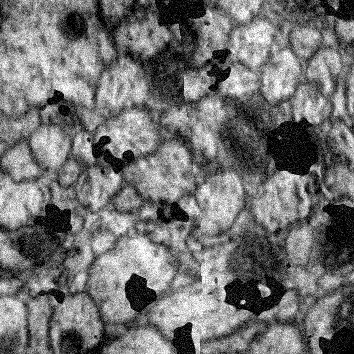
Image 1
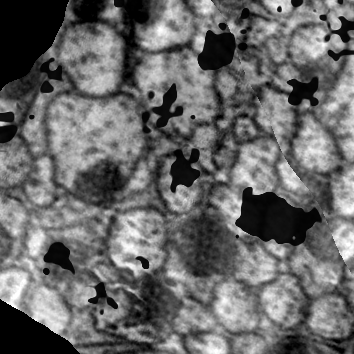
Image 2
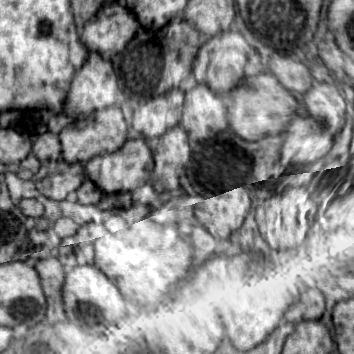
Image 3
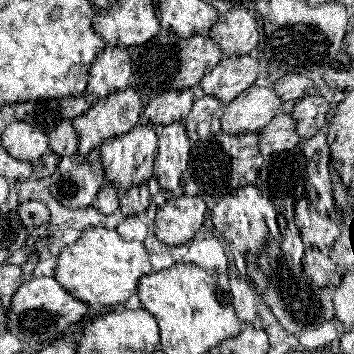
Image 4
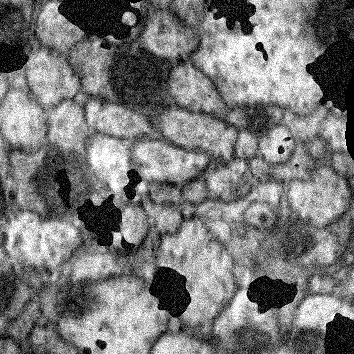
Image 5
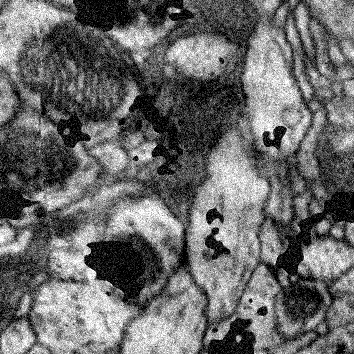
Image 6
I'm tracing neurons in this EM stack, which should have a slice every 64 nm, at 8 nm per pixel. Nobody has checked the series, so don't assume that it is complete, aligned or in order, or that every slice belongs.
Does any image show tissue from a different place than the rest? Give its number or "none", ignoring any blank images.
6

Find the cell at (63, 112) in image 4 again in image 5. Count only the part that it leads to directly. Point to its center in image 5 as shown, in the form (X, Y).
(238, 118)

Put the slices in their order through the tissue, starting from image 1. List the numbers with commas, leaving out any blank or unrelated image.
1, 3, 2, 5, 4

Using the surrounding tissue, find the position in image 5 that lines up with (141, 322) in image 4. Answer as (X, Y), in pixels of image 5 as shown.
(170, 346)

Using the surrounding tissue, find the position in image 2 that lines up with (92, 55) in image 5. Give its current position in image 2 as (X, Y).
(324, 279)

